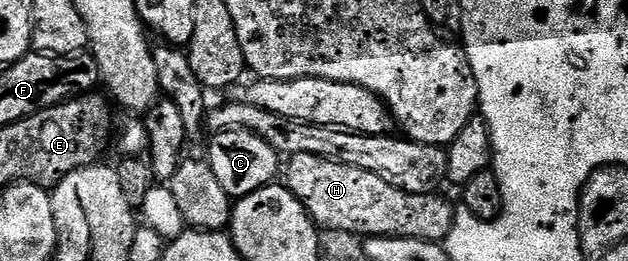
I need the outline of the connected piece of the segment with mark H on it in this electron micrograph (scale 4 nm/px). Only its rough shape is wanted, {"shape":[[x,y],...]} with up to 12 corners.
{"shape":[[288,156],[318,228],[441,243],[453,207],[355,165]]}

